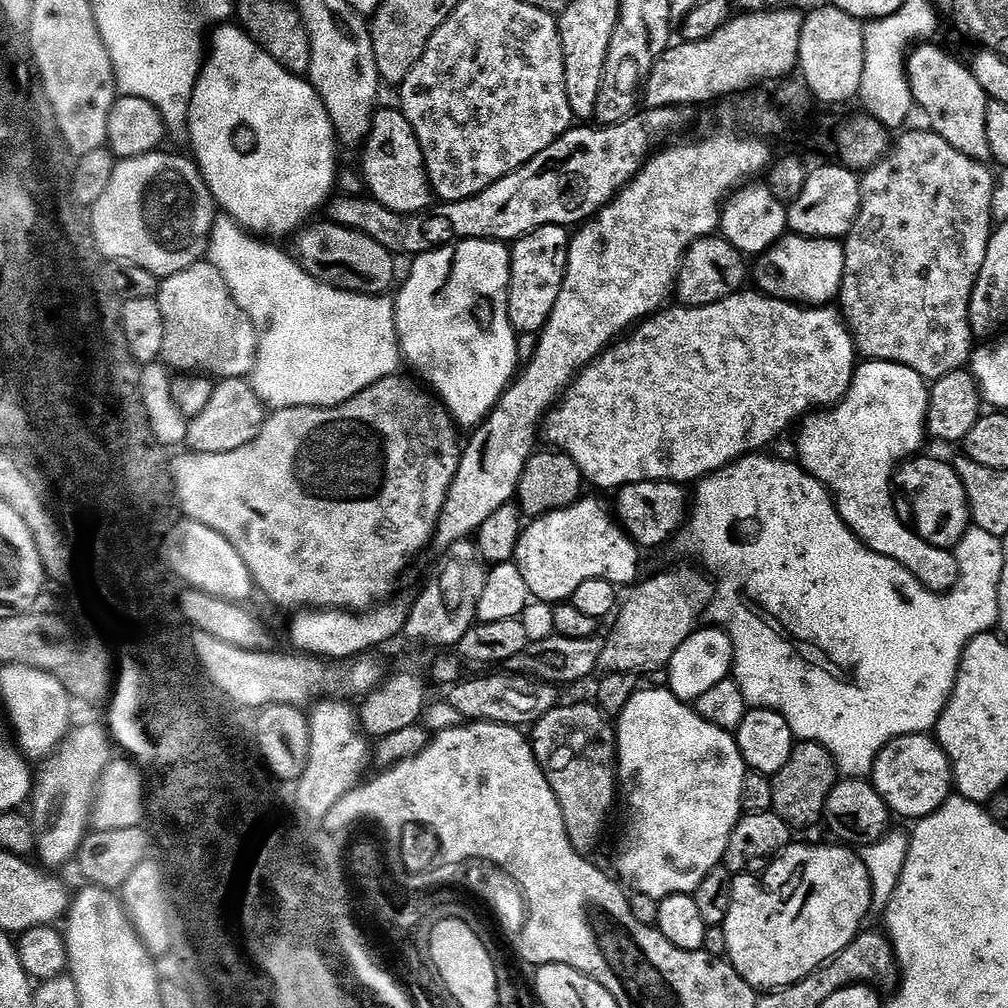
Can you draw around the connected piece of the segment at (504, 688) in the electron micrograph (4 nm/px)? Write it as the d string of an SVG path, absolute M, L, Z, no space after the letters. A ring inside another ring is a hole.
M504 670L493 672L496 672L493 676L476 676L473 680L461 679L447 689L448 704L460 718L485 724L531 726L561 703L561 689L551 680L543 679L539 675L523 676L520 672L512 672L509 676Z

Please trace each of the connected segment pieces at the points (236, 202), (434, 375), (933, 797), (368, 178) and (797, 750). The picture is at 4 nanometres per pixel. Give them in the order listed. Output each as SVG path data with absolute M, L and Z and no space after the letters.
M224 22L210 40L210 51L203 61L200 76L194 86L194 94L188 111L188 127L186 136L192 139L192 152L196 167L199 168L210 194L215 198L219 211L231 220L235 220L245 232L255 234L260 238L272 238L268 236L288 236L299 233L313 219L316 211L323 209L333 199L332 187L336 184L336 143L338 137L336 129L332 127L332 119L326 110L326 106L320 100L320 95L312 87L304 76L295 76L293 72L287 72L270 54L263 52L252 40L251 36L243 28L232 22Z
M464 240L464 248L460 248L460 252L454 252L451 246L437 248L435 252L424 252L415 257L410 267L415 272L428 272L428 276L432 276L432 272L436 272L444 260L456 263L456 272L452 272L448 288L424 288L428 296L416 296L416 288L412 288L412 283L407 279L403 281L400 297L394 300L396 333L400 336L400 351L407 367L409 364L421 376L419 379L439 397L461 429L472 430L487 420L492 407L500 401L518 372L518 333L508 309L508 294L512 286L512 254L509 245L498 240Z
M928 734L899 736L897 740L891 740L878 754L876 765L872 768L870 783L891 811L897 812L900 816L905 816L909 822L915 822L921 820L923 816L934 814L934 810L941 808L954 792L952 764L948 761L948 755L940 747L940 741Z
M377 107L372 113L372 126L363 141L364 180L371 199L395 212L423 212L433 203L434 193L424 169L424 155L418 138L399 107Z
M813 740L797 743L792 749L786 766L782 766L782 770L778 770L775 776L771 777L771 811L779 814L796 830L818 823L825 815L830 794L838 786L836 776L838 777L836 759L830 754L830 750L814 743Z

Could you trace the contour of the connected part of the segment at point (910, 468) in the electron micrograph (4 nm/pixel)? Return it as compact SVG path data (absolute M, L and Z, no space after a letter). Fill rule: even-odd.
M924 455L905 459L894 473L894 484L912 503L911 523L915 532L930 542L930 546L952 550L959 545L972 524L973 512L966 498L966 486L962 486L962 478L958 478L955 467L949 461L947 464L944 460Z

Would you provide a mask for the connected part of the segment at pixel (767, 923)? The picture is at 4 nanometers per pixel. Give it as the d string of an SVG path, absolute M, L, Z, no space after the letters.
M793 842L768 866L760 877L753 874L735 877L730 914L726 914L722 925L726 934L728 963L747 984L757 990L785 988L817 972L839 952L846 950L846 946L850 946L850 942L865 927L864 919L872 912L872 883L859 851L851 852L836 844Z

